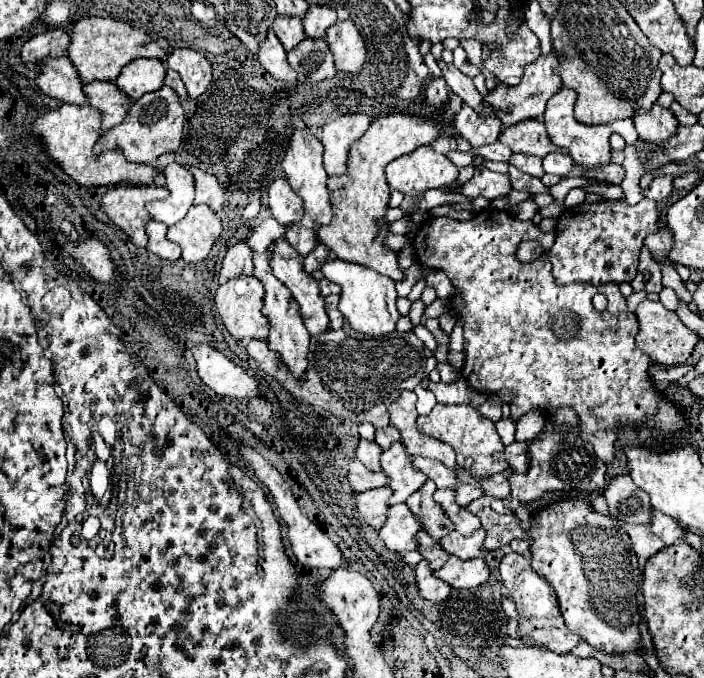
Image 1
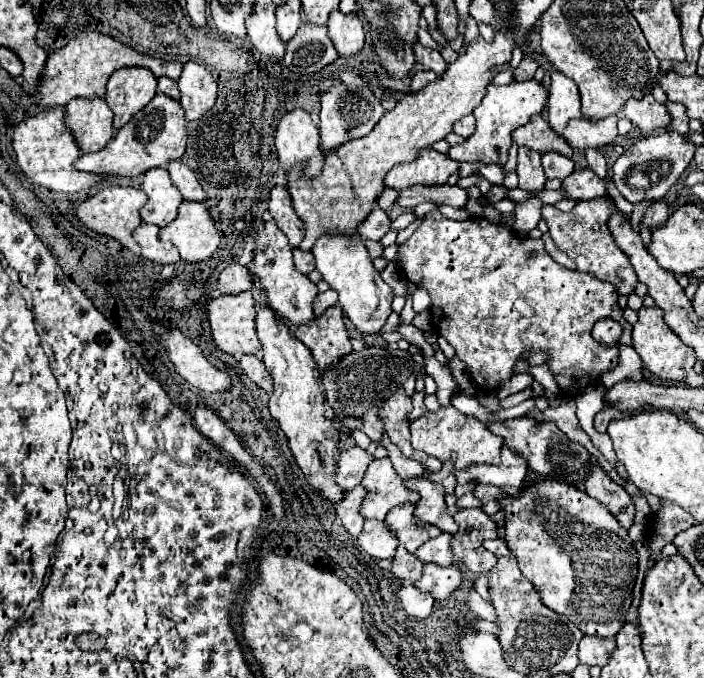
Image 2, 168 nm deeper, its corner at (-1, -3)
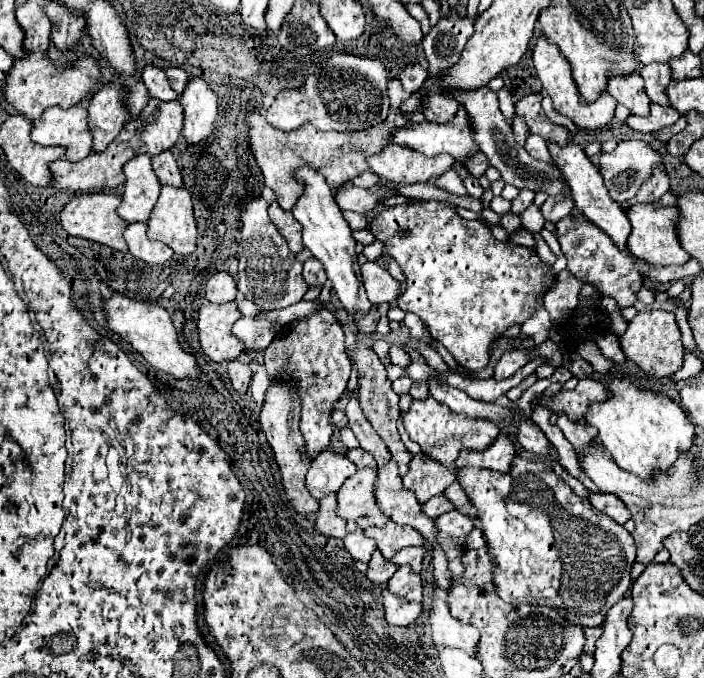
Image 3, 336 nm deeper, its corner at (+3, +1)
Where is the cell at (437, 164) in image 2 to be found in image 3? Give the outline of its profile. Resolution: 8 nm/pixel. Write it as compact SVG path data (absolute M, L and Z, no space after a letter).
M389 144L383 148L383 152L373 154L367 160L369 168L381 180L389 180L395 184L417 184L435 180L447 170L451 170L453 162L455 158L449 154L429 158L399 144Z

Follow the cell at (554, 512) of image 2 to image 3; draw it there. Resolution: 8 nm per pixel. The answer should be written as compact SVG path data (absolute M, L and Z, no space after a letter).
M521 454L515 456L513 460L513 468L509 474L499 474L499 472L489 472L489 470L479 470L479 468L465 468L465 472L457 472L457 480L461 482L461 486L469 492L469 498L473 500L473 506L479 510L479 518L481 518L481 528L483 534L487 538L487 546L489 552L493 556L493 560L497 562L495 566L495 584L499 588L499 596L509 602L509 604L543 604L543 606L551 606L557 608L557 612L561 612L561 616L565 616L571 624L579 624L583 628L589 626L603 626L605 622L605 614L607 610L617 604L621 598L625 598L629 586L631 586L631 566L635 562L635 542L633 536L615 520L611 520L609 516L605 516L603 512L597 512L597 508L593 508L593 504L581 496L577 496L547 464L543 462L527 462L523 460Z

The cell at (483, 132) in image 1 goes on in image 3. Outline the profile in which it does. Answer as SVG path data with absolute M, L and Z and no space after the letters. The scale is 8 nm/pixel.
M433 92L433 96L429 96L429 100L425 100L425 116L429 122L437 122L437 124L447 124L449 120L455 118L459 110L457 100L449 100L449 96L443 96L439 92Z

